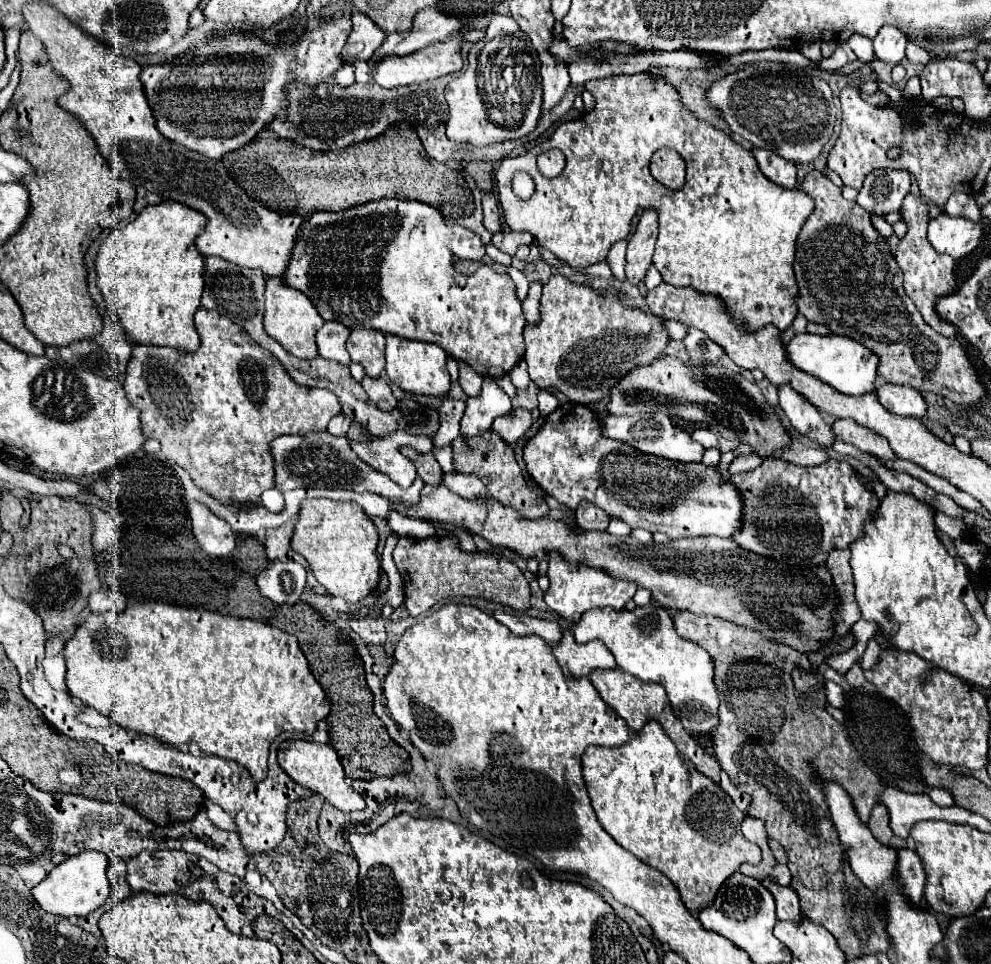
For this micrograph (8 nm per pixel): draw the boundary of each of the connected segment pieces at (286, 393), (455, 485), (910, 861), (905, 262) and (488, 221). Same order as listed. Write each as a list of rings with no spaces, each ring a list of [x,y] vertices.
[[[197,310],[197,332],[201,336],[201,346],[195,352],[155,344],[133,344],[125,374],[127,400],[141,412],[143,434],[159,440],[163,456],[183,466],[197,486],[223,504],[257,504],[265,490],[275,488],[271,442],[283,434],[305,436],[313,430],[325,430],[329,420],[341,414],[341,402],[331,390],[299,386],[267,348],[249,338],[241,326],[221,316],[217,310]]]
[[[445,474],[443,485],[462,498],[477,500],[486,495],[487,488],[477,476],[471,474]]]
[[[901,848],[897,854],[899,854],[899,878],[901,884],[905,886],[905,894],[909,894],[909,900],[915,906],[919,906],[927,884],[927,872],[923,870],[923,862],[913,848]]]
[[[909,194],[903,204],[901,204],[901,220],[907,224],[907,234],[899,240],[897,252],[895,252],[895,260],[899,264],[899,268],[903,270],[903,286],[905,286],[905,294],[913,300],[913,304],[917,306],[917,310],[921,312],[923,320],[939,334],[947,336],[947,338],[955,338],[957,336],[957,328],[943,320],[939,316],[939,312],[935,310],[935,302],[939,296],[949,296],[957,290],[957,282],[955,282],[955,260],[951,256],[941,256],[933,250],[933,246],[927,240],[927,226],[931,222],[929,218],[929,206],[919,198]]]
[[[493,192],[483,194],[483,224],[489,232],[499,232],[501,230],[499,204],[497,204],[497,196]]]

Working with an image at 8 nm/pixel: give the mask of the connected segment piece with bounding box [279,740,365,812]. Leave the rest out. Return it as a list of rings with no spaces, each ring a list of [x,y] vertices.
[[[285,740],[279,746],[279,764],[297,784],[301,784],[301,786],[313,790],[315,794],[323,796],[337,810],[355,812],[355,810],[365,808],[365,800],[347,782],[345,770],[343,770],[339,756],[331,744],[317,744],[317,742],[309,742],[309,740]]]

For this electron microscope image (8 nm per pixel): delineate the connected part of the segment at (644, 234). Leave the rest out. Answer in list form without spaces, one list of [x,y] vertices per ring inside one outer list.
[[[647,208],[641,214],[637,230],[629,238],[629,246],[627,246],[625,274],[631,284],[639,284],[651,264],[655,242],[657,242],[657,230],[659,230],[657,212],[655,212],[655,208]]]

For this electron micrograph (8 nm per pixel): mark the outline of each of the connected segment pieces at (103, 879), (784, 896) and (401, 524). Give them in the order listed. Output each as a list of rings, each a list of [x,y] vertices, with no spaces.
[[[81,852],[77,856],[69,856],[65,862],[55,866],[49,876],[31,890],[31,894],[45,912],[65,918],[87,916],[99,906],[103,906],[111,894],[113,882],[107,874],[107,868],[109,860],[103,852]]]
[[[763,880],[763,886],[773,894],[777,904],[777,918],[779,920],[799,920],[799,898],[791,888],[783,888],[775,882]]]
[[[391,505],[387,519],[393,532],[403,536],[424,539],[433,537],[436,534],[435,528],[426,520],[403,516],[403,514],[399,514]]]

